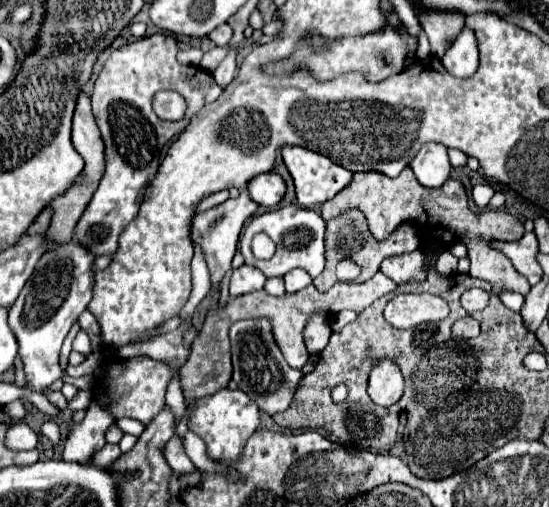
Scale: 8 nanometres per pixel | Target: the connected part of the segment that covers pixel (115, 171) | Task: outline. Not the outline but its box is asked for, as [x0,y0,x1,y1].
[76,35,222,255]

